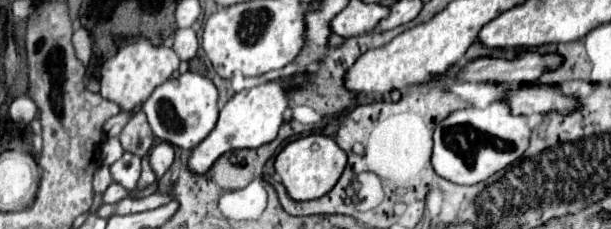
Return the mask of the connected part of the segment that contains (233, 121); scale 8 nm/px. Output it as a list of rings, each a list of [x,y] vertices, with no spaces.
[[[268,81],[260,83],[252,89],[244,89],[236,93],[222,109],[216,127],[210,131],[210,135],[196,145],[190,151],[188,157],[188,171],[194,175],[204,175],[210,171],[210,167],[216,163],[218,157],[222,157],[226,151],[234,149],[256,149],[260,145],[270,143],[276,135],[280,125],[284,123],[282,115],[284,109],[288,107],[288,97],[284,91],[284,85],[280,81]]]

